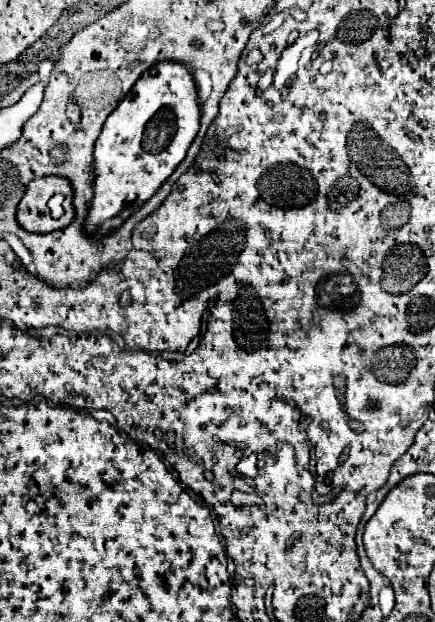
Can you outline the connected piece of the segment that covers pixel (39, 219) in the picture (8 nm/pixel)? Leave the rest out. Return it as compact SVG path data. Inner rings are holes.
M48 176L48 178L38 178L30 182L30 186L26 186L26 192L18 204L16 218L24 230L34 234L46 234L46 232L66 228L74 218L70 182L60 176ZM54 194L64 196L64 214L58 220L50 216L46 206Z

